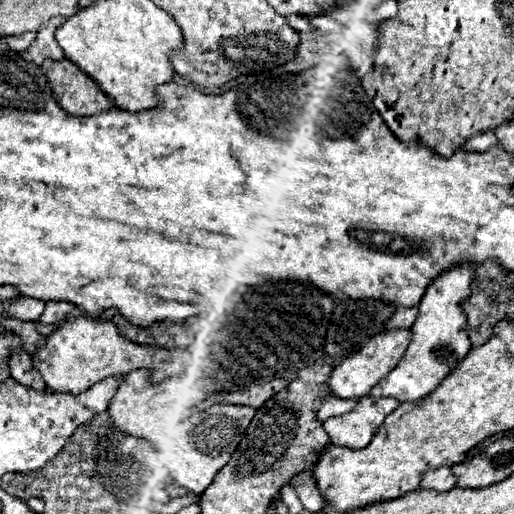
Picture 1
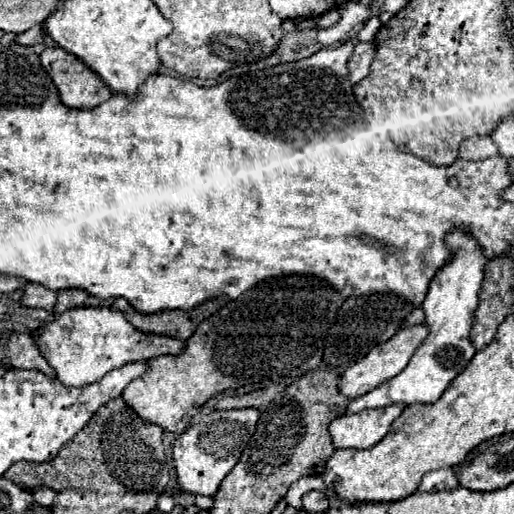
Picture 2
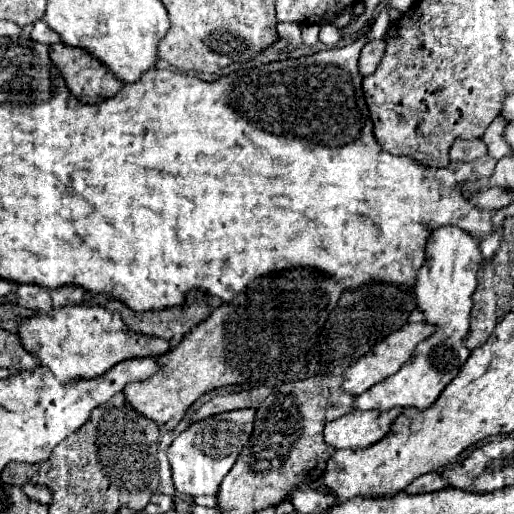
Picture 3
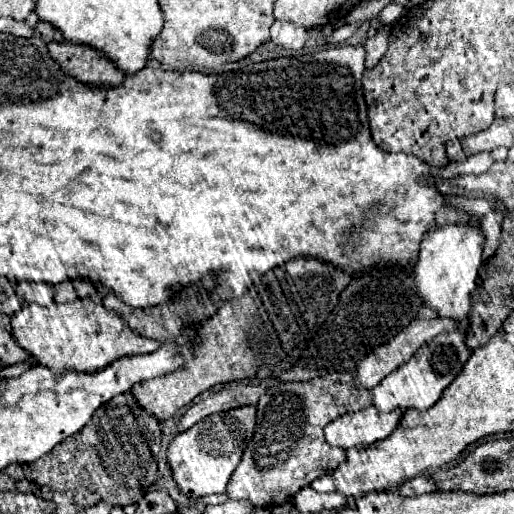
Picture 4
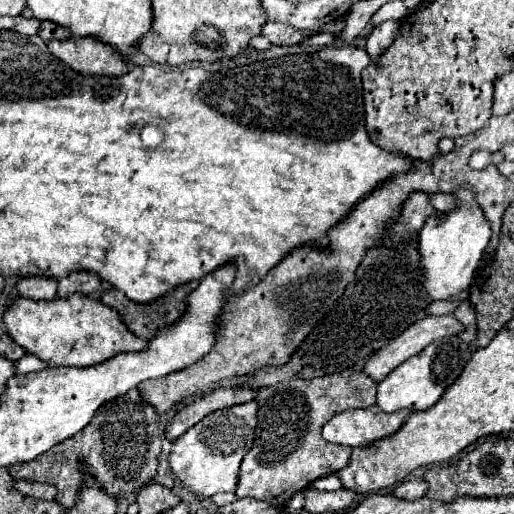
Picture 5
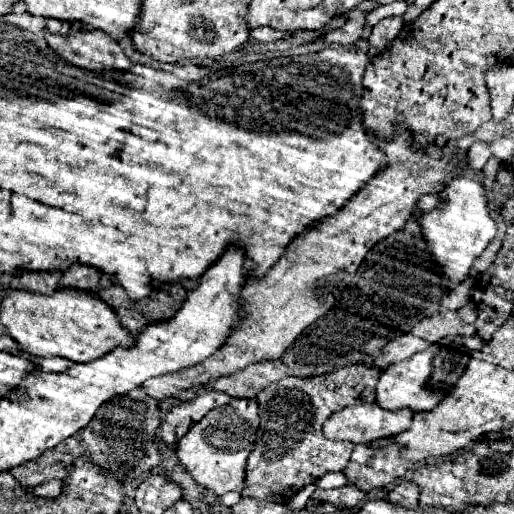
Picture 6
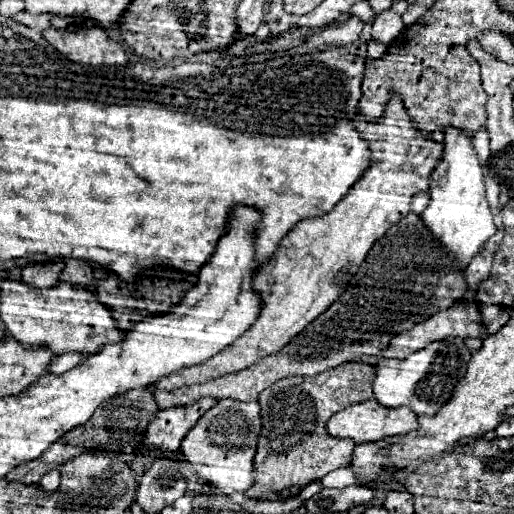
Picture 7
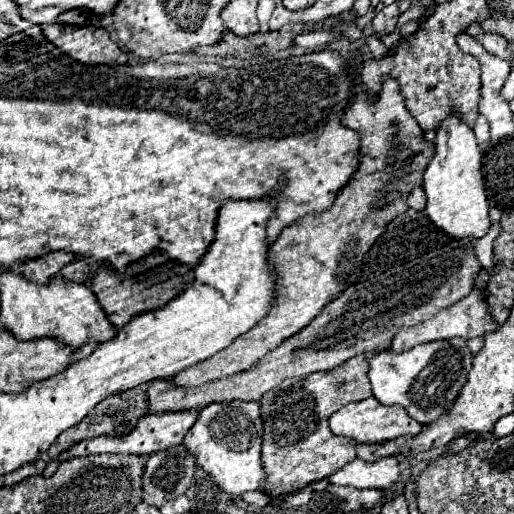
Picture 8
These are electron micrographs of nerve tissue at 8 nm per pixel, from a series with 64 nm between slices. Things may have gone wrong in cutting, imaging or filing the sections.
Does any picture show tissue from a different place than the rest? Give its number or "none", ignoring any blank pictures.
none

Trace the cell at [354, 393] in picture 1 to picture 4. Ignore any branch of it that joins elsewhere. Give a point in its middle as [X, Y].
[394, 354]

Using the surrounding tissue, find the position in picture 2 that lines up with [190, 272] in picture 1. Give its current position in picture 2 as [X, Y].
[198, 263]

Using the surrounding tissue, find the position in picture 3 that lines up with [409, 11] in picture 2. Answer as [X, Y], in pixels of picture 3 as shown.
[415, 9]

